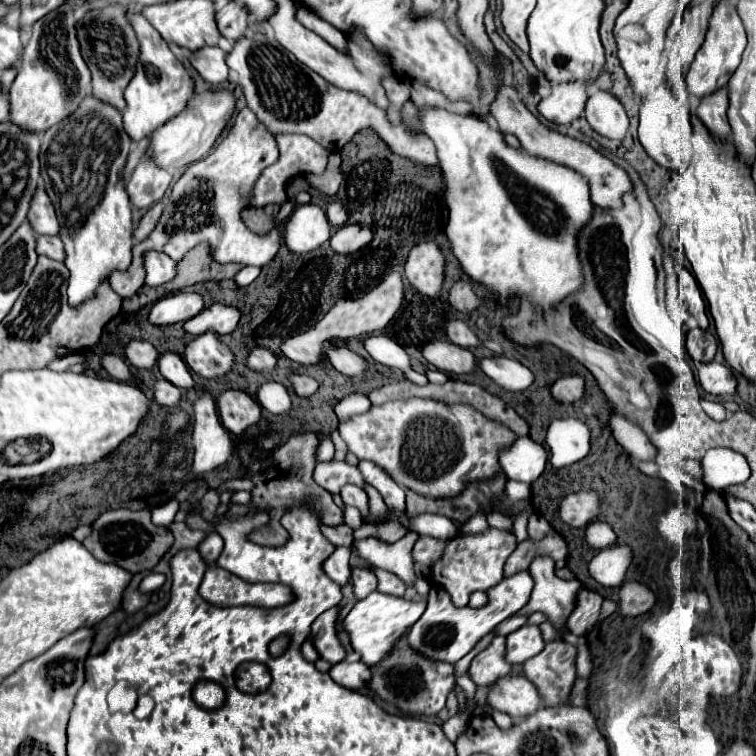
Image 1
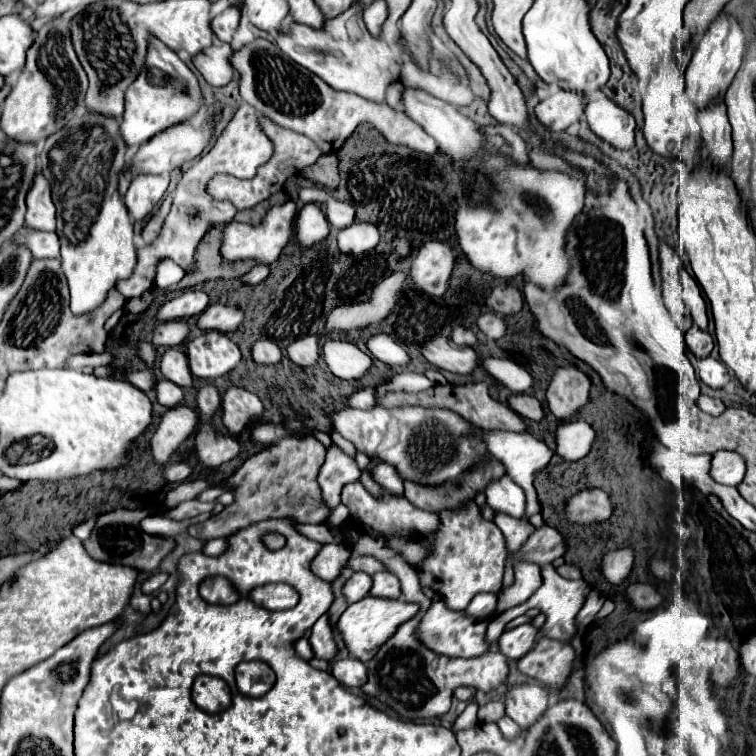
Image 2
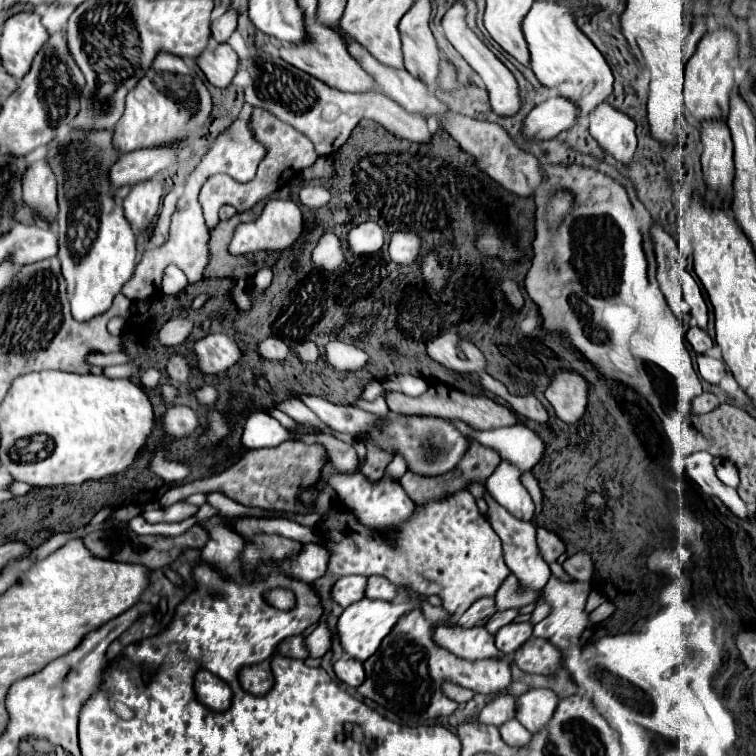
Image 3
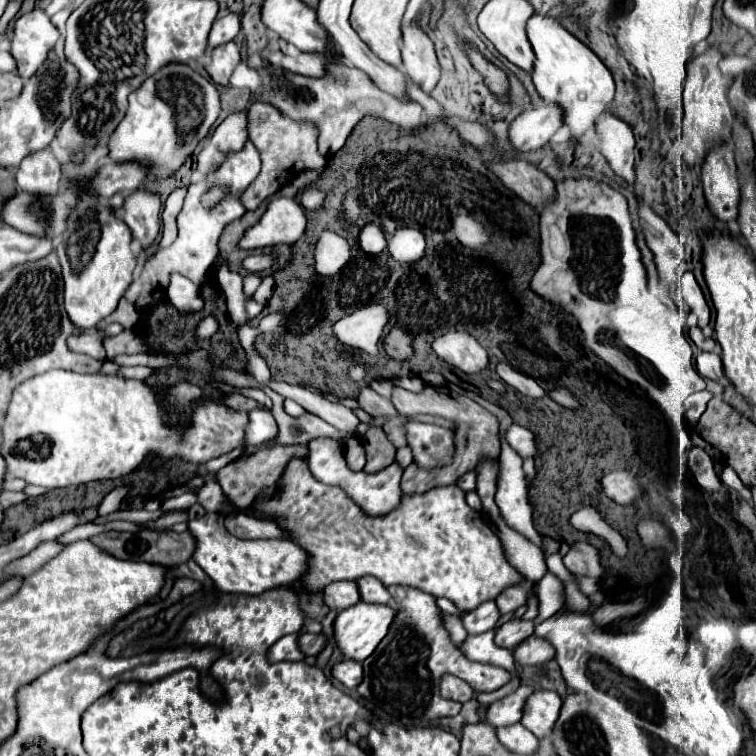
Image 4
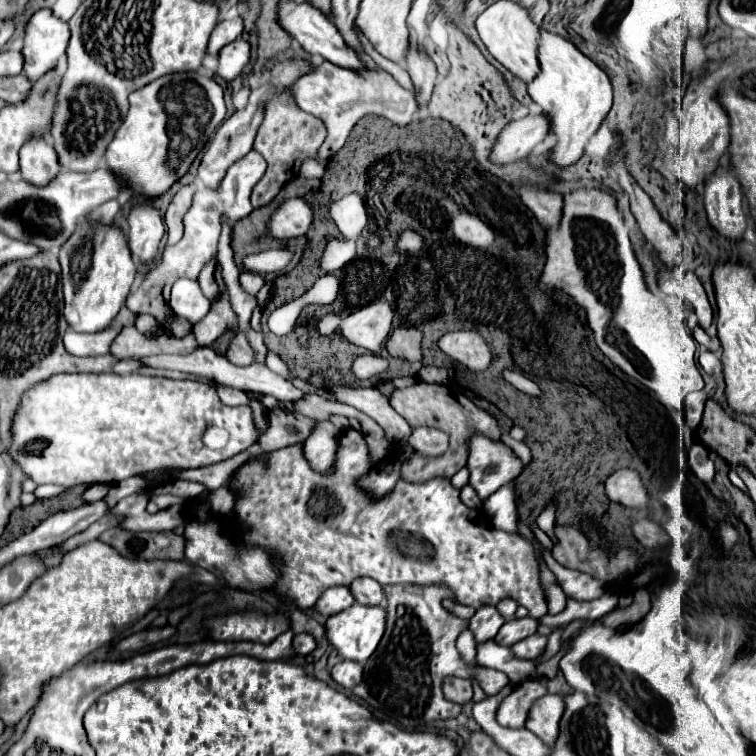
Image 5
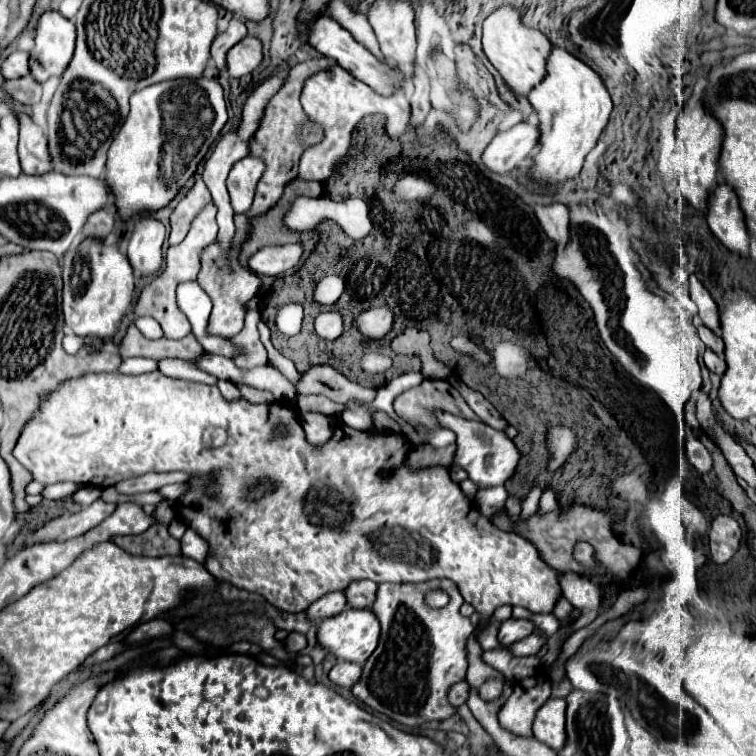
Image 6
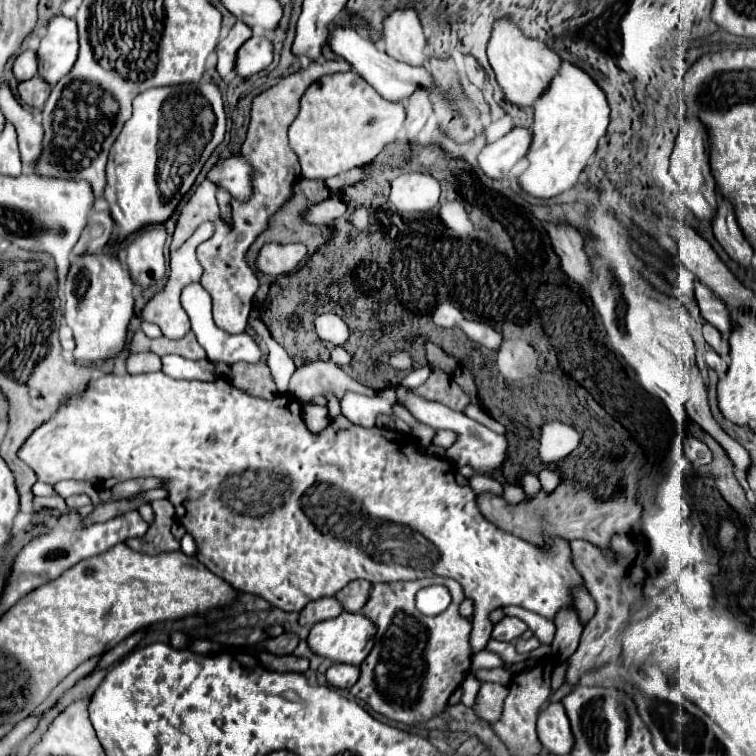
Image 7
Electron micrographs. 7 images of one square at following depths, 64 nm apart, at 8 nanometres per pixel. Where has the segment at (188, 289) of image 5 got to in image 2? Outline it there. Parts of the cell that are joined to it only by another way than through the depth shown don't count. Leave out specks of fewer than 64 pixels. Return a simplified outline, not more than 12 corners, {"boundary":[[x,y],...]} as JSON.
{"boundary":[[164,260],[156,272],[156,286],[178,284],[184,272],[176,262]]}

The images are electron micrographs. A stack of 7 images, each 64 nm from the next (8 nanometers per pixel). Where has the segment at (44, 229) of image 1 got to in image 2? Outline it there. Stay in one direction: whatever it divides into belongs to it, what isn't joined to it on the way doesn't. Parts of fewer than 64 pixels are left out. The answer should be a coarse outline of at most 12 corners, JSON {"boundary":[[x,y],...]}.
{"boundary":[[38,170],[26,196],[26,224],[56,228],[56,206],[46,176]]}

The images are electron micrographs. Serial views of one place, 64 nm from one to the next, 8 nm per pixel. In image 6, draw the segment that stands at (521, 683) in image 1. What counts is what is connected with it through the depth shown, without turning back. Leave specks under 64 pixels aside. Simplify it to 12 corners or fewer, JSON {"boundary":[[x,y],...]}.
{"boundary":[[550,698],[534,720],[534,736],[566,746],[566,702]]}

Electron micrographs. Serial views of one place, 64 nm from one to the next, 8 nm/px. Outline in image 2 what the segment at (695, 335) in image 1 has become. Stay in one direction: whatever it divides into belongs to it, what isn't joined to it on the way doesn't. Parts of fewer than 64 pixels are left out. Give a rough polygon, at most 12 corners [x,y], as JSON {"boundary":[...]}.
{"boundary":[[696,324],[686,332],[686,344],[696,358],[712,352],[714,340]]}

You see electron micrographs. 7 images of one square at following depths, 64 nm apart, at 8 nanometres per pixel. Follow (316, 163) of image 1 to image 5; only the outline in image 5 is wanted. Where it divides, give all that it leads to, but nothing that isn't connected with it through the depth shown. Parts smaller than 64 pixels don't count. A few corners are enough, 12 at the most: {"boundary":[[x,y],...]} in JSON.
{"boundary":[[290,90],[266,102],[254,148],[266,174],[252,190],[262,208],[324,142],[322,120]]}

